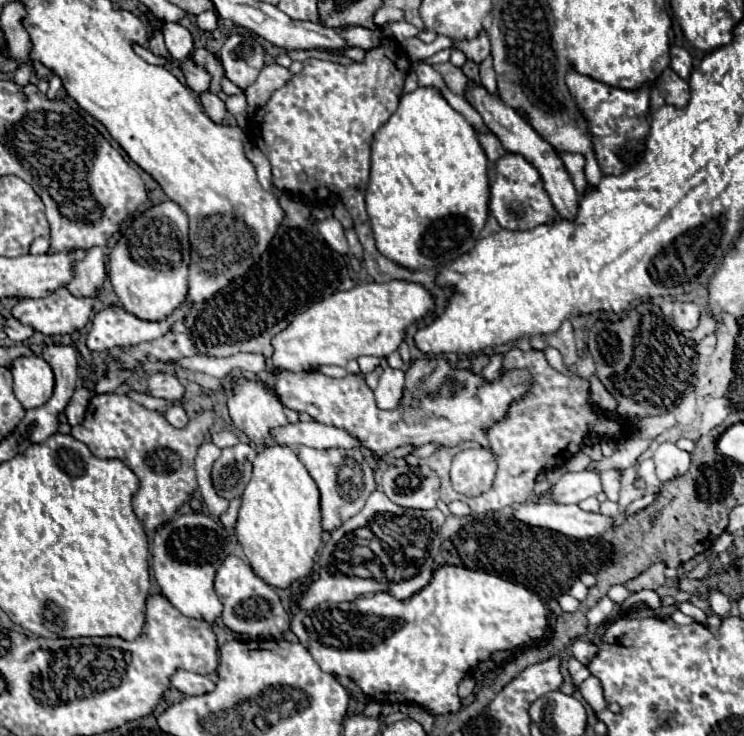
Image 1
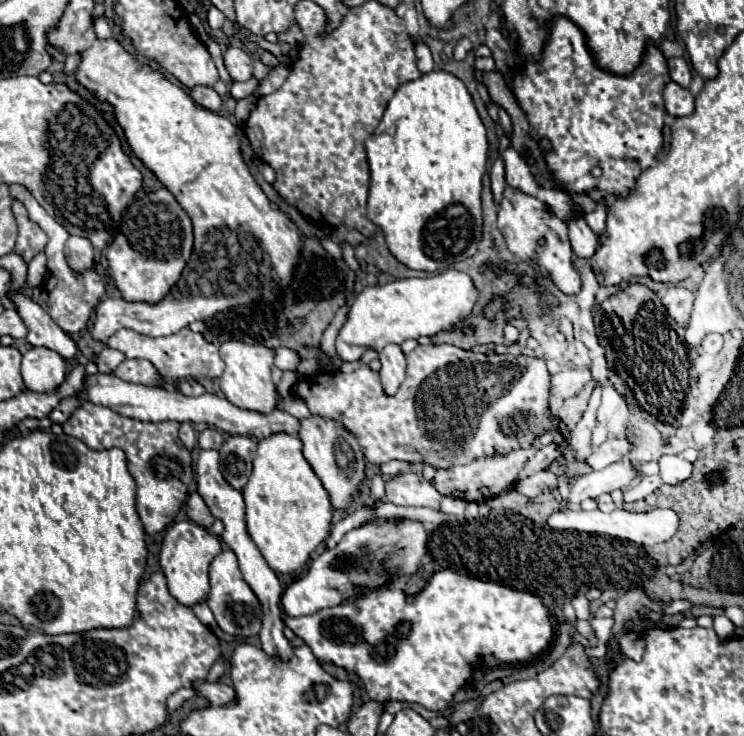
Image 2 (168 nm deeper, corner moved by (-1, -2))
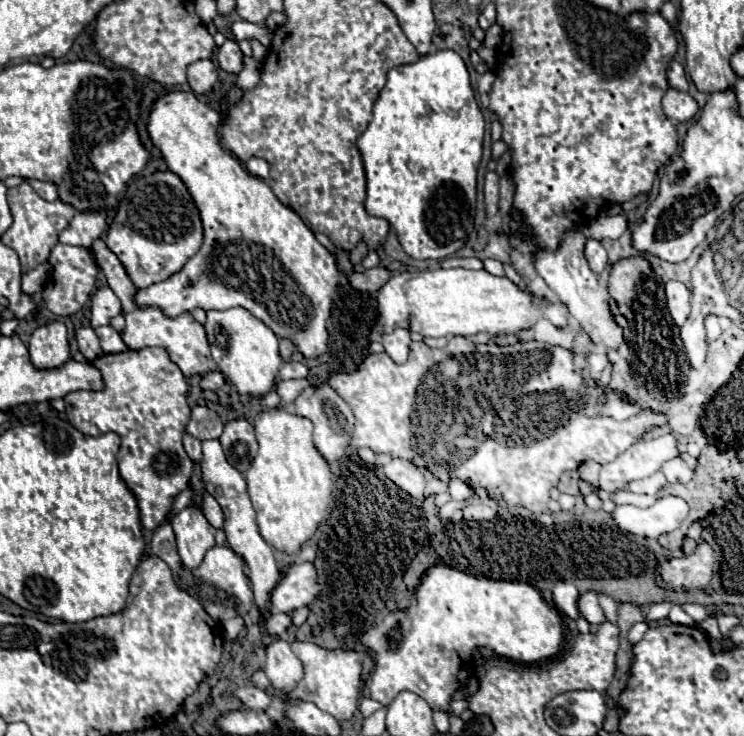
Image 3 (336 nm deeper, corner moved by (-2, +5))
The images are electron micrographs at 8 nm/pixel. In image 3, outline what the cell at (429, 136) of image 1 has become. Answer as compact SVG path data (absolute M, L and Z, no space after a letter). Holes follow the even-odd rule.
M437 49L427 55L421 55L419 61L409 65L393 67L387 73L387 83L381 89L379 97L373 103L373 119L365 133L357 139L357 149L363 159L365 177L367 177L367 199L365 209L369 215L383 217L391 223L391 227L397 231L397 237L403 245L403 249L415 257L415 259L445 259L451 257L457 249L461 249L473 231L473 217L475 217L475 191L477 191L477 165L481 161L481 149L483 149L483 133L485 133L485 119L483 113L475 101L475 93L469 83L469 73L465 67L465 61L451 49Z

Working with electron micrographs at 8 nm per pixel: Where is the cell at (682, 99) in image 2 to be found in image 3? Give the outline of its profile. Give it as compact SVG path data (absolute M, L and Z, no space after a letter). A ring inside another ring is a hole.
M667 89L663 97L663 113L667 119L675 123L691 121L699 111L697 101L689 93L681 93L675 89Z

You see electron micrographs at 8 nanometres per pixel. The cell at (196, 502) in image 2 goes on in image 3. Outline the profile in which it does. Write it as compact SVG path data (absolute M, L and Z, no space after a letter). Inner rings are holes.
M205 493L205 497L203 497L203 513L207 515L207 519L209 519L209 523L213 527L223 529L223 523L225 523L223 521L223 511L221 511L219 503L209 493Z

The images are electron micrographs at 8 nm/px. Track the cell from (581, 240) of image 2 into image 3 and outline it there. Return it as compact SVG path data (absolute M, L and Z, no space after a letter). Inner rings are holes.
M589 239L585 245L585 257L589 261L589 267L597 273L597 275L605 275L611 267L609 259L607 259L607 251L603 249L603 245L595 239Z

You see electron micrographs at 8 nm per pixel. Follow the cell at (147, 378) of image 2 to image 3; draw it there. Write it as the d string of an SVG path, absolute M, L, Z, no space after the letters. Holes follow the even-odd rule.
M145 347L139 351L125 351L115 355L103 355L91 361L95 369L101 371L105 387L101 391L71 391L65 395L65 411L67 419L73 427L89 436L99 436L107 431L115 431L121 437L121 449L117 455L117 463L121 479L131 489L137 499L141 525L143 529L155 531L171 509L173 499L189 485L189 477L193 473L193 463L183 449L183 433L187 425L189 405L187 405L187 381L181 369L169 359L163 347Z

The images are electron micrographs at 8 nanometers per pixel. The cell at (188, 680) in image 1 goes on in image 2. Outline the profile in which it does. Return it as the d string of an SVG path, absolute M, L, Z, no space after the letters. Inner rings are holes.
M196 680L192 688L202 694L212 706L228 706L234 702L234 688L222 682L208 682L208 680Z

